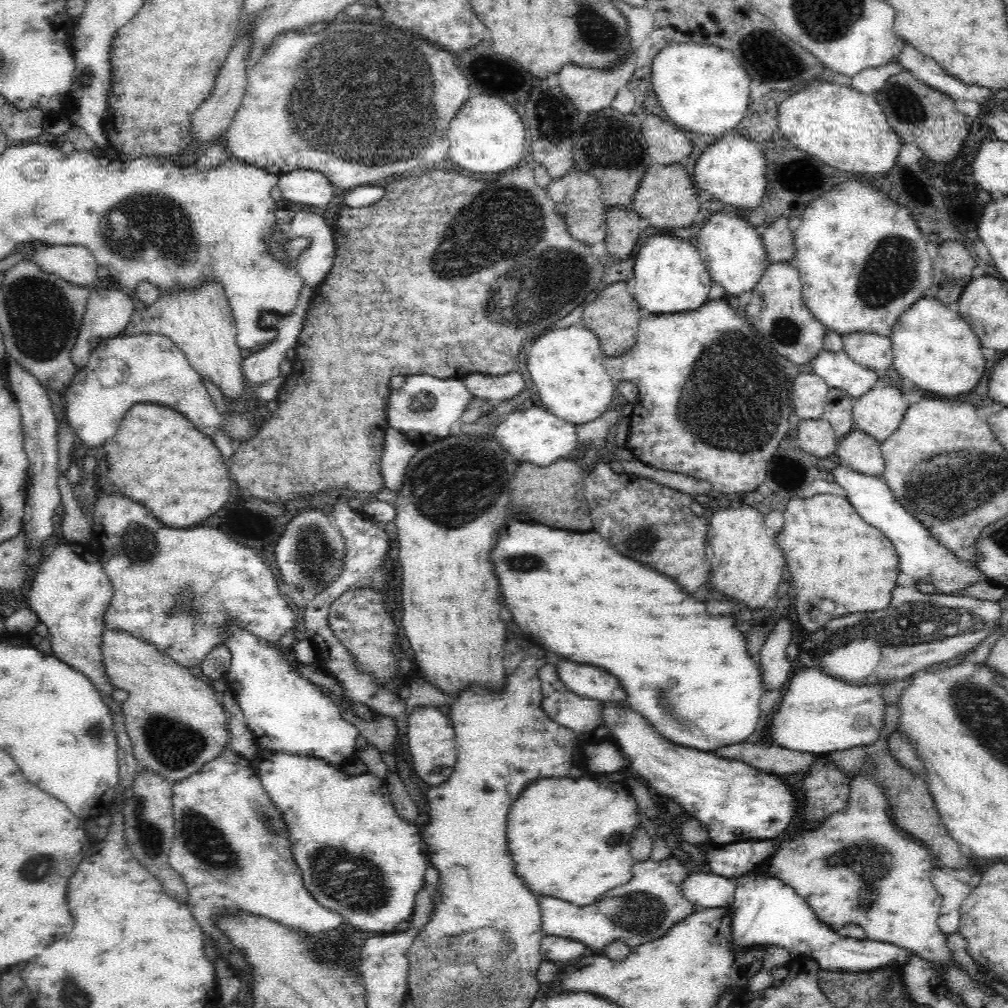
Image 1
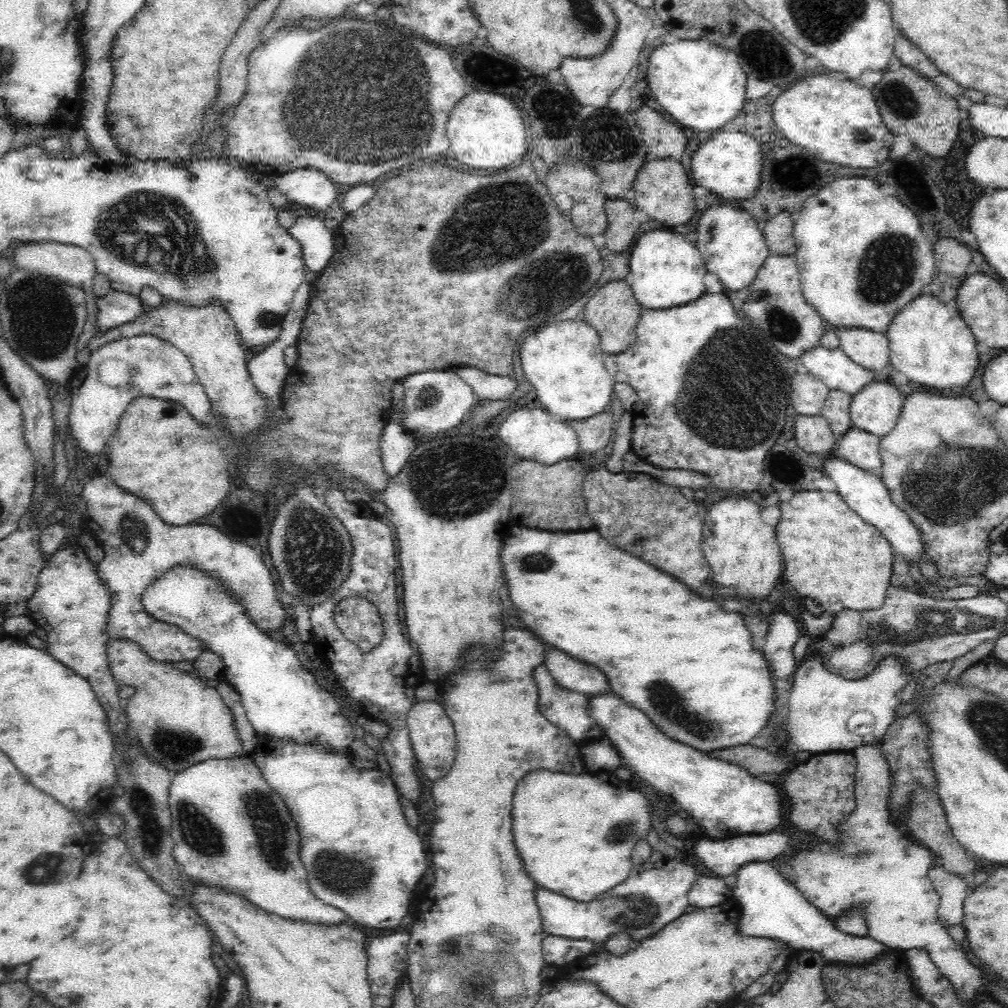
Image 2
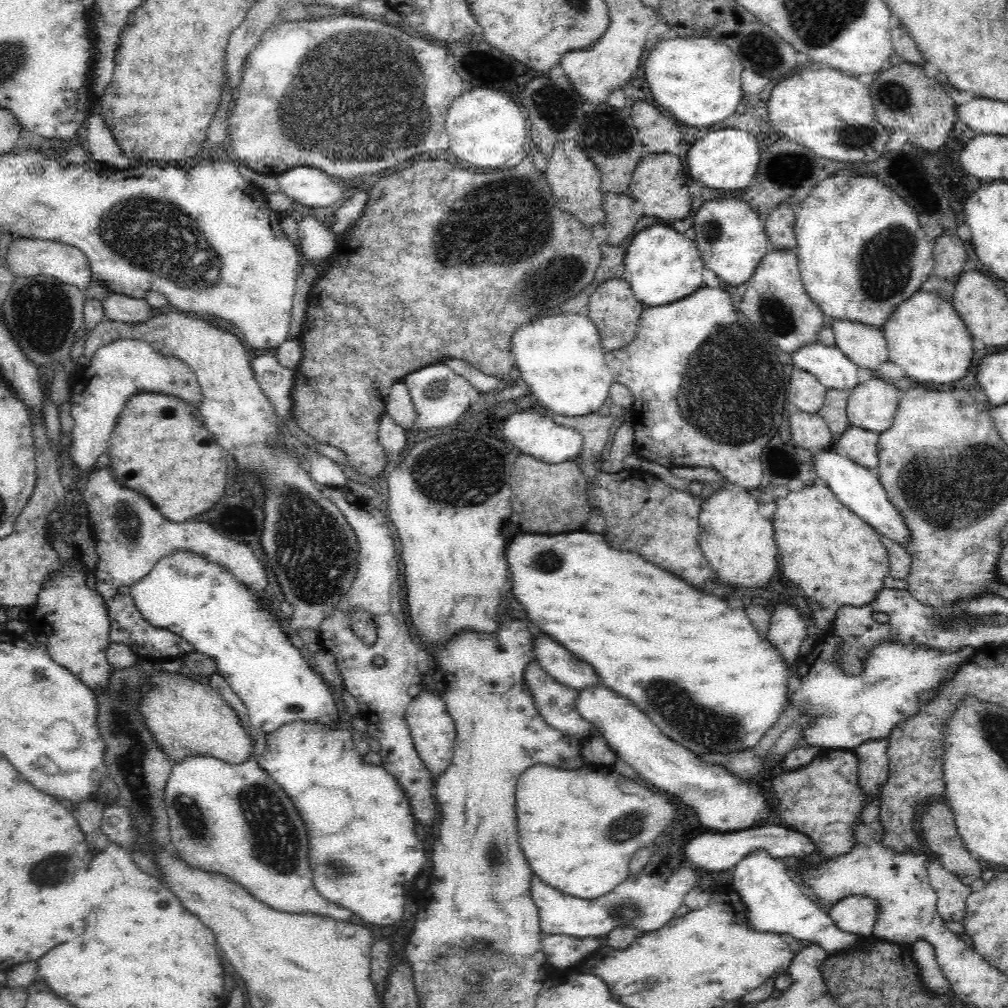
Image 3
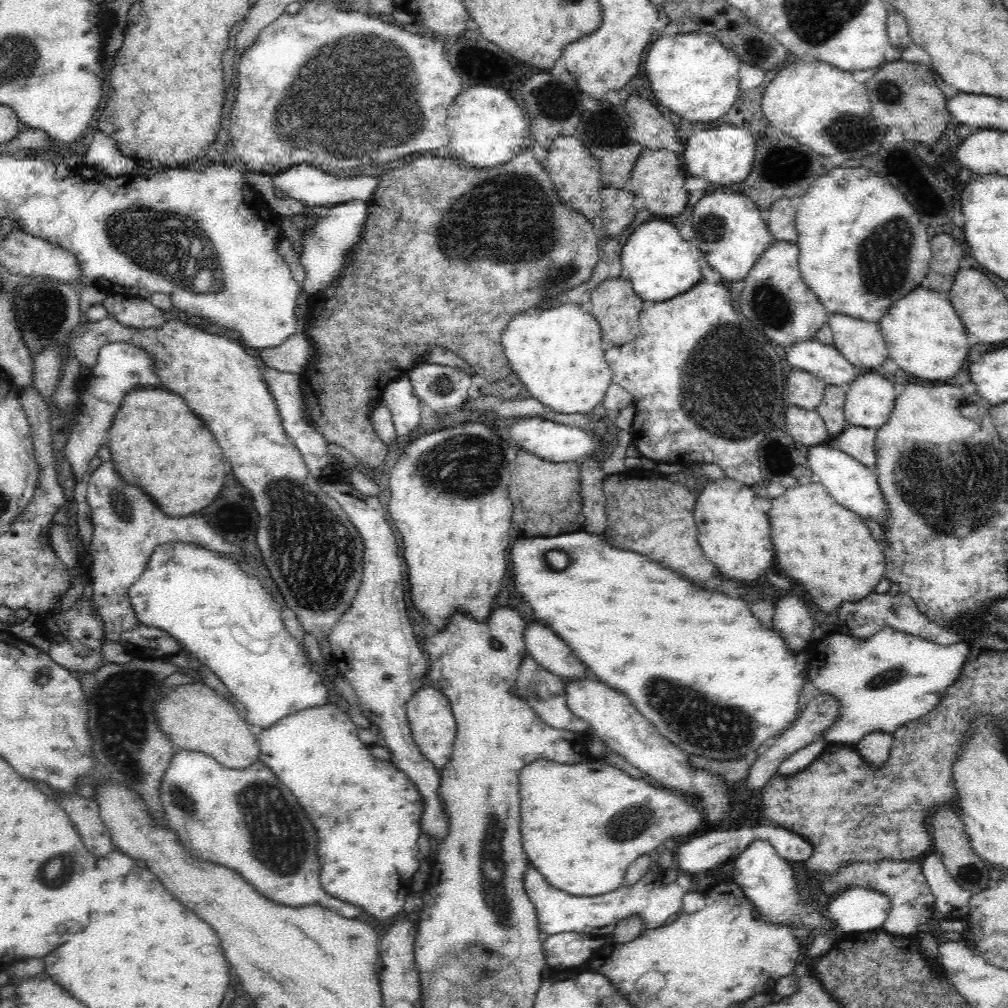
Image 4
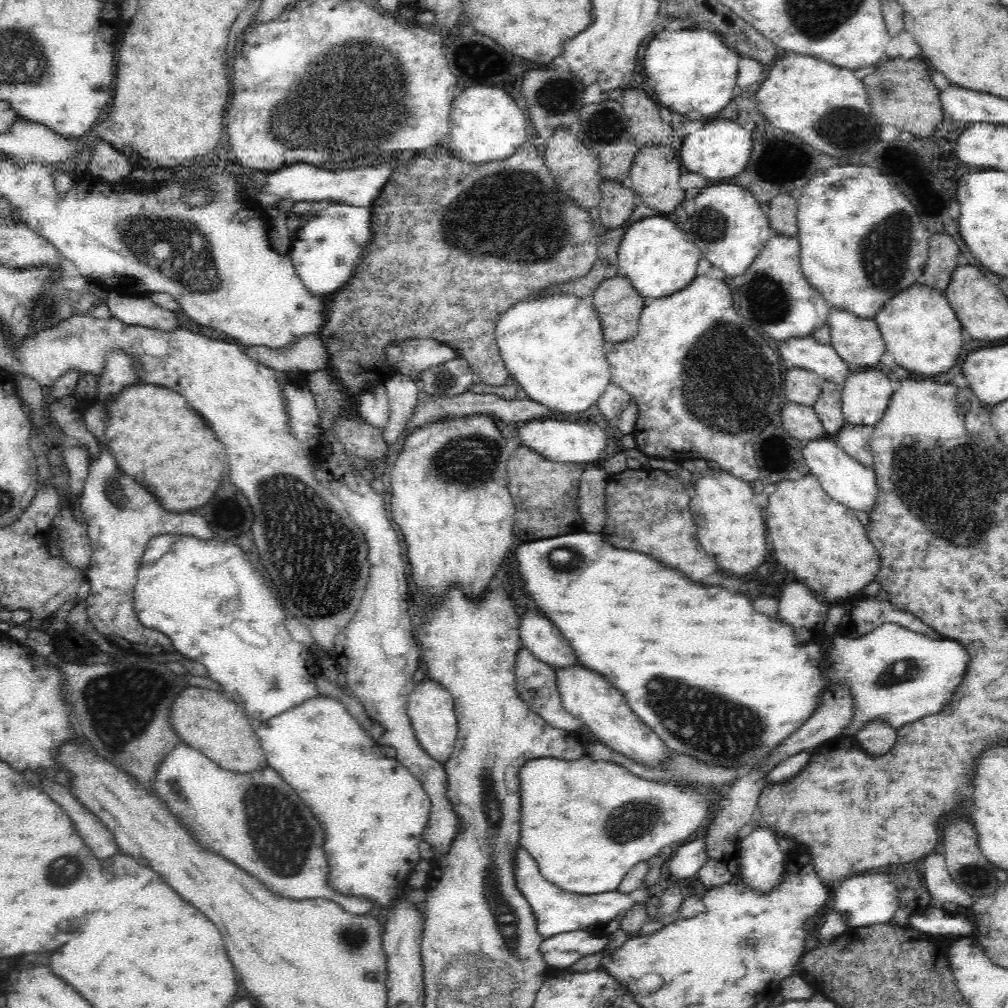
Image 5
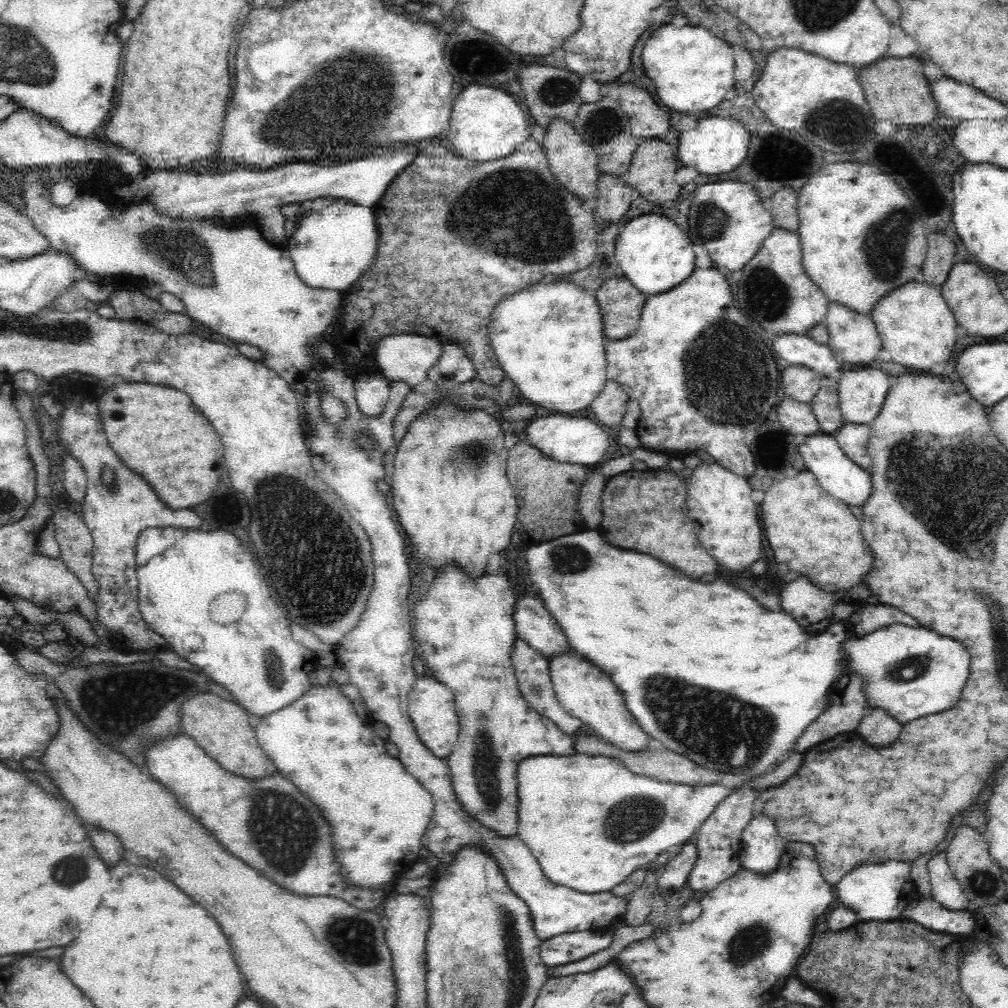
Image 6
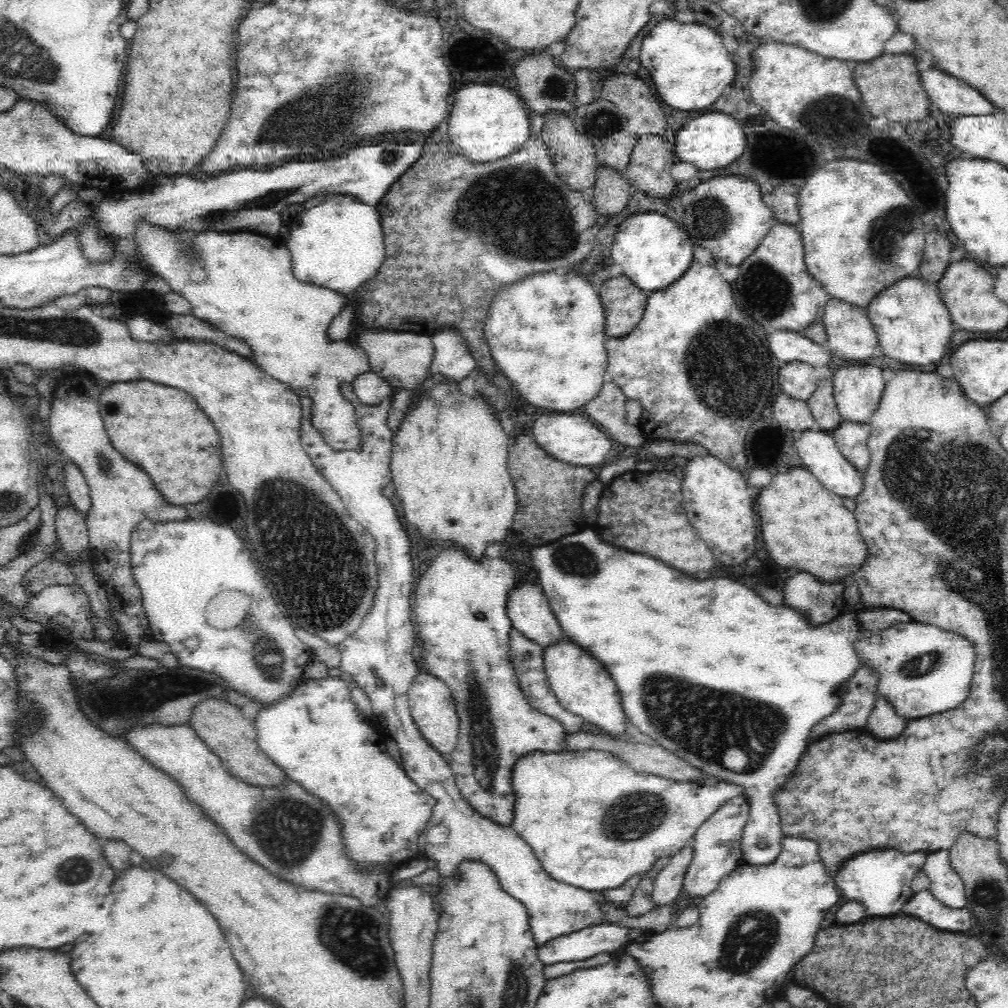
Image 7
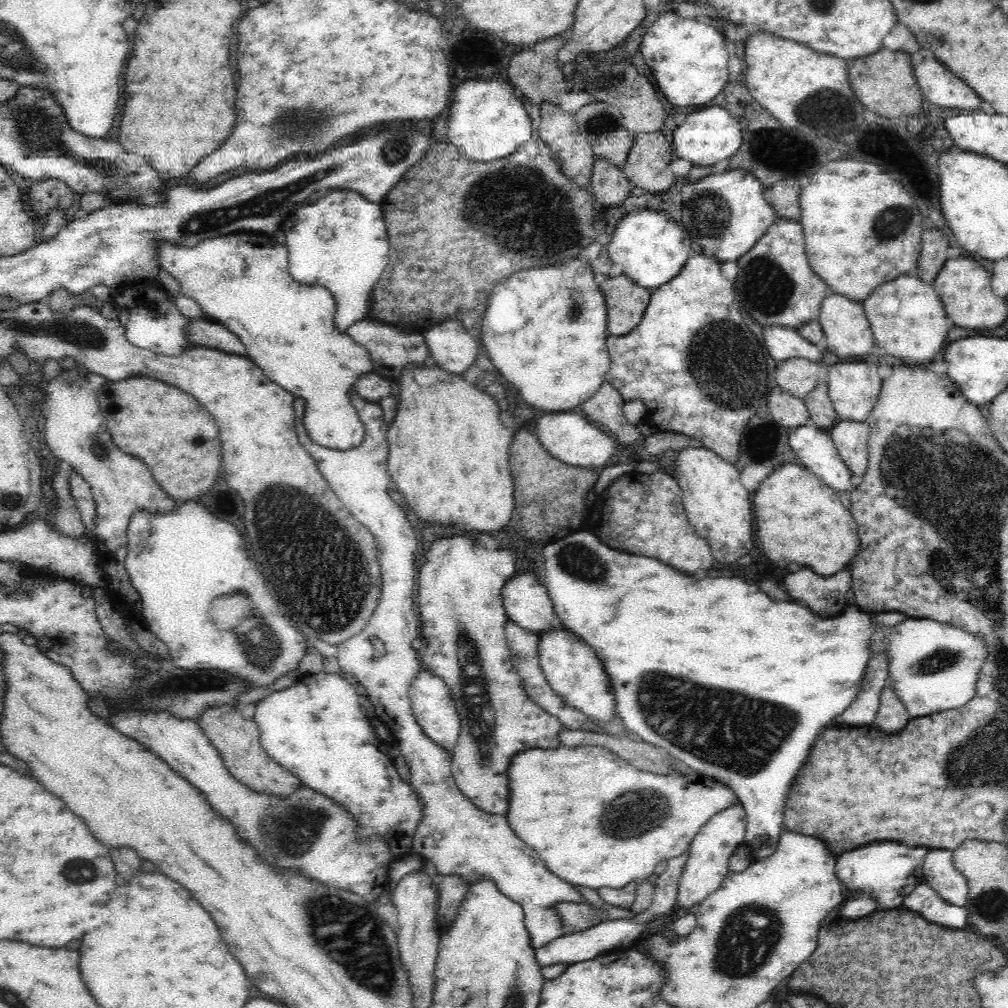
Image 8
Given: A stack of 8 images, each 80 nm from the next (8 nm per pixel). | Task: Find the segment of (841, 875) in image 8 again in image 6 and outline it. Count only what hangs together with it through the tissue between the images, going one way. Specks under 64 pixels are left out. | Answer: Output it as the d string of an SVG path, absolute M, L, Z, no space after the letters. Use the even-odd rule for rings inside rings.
M884 860L884 863L862 863L848 872L834 885L838 902L850 907L860 921L896 920L909 902L920 895L911 882L912 863L915 860Z

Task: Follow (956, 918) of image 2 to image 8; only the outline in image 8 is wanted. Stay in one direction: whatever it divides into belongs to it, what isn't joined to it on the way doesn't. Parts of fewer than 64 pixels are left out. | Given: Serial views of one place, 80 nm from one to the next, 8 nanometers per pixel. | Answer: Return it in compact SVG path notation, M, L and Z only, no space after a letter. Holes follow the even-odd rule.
M929 850L923 862L924 881L948 904L964 907L968 900L968 881L953 863L953 851Z

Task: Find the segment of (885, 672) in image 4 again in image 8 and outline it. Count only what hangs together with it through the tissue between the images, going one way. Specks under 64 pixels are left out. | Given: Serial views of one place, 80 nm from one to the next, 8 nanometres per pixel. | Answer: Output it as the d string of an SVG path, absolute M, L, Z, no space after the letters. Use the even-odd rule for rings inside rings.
M907 617L904 622L896 625L889 635L889 647L885 650L889 659L889 675L887 684L893 685L897 698L906 707L911 718L928 716L960 708L968 704L975 696L978 672L985 663L987 651L985 642L970 631L942 624L925 617Z

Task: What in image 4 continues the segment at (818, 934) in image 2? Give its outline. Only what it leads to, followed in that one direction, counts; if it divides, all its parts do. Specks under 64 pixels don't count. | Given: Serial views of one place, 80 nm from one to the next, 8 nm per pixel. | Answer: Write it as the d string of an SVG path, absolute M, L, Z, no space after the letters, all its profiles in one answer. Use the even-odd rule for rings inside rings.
M752 838L752 842L735 858L732 879L757 909L757 918L760 918L761 922L794 924L794 926L804 926L808 930L830 928L830 924L820 914L816 905L802 904L800 906L800 894L794 884L795 874L790 868L790 864L791 862L776 852L773 844L770 844L767 838L766 840L761 838L753 840Z

